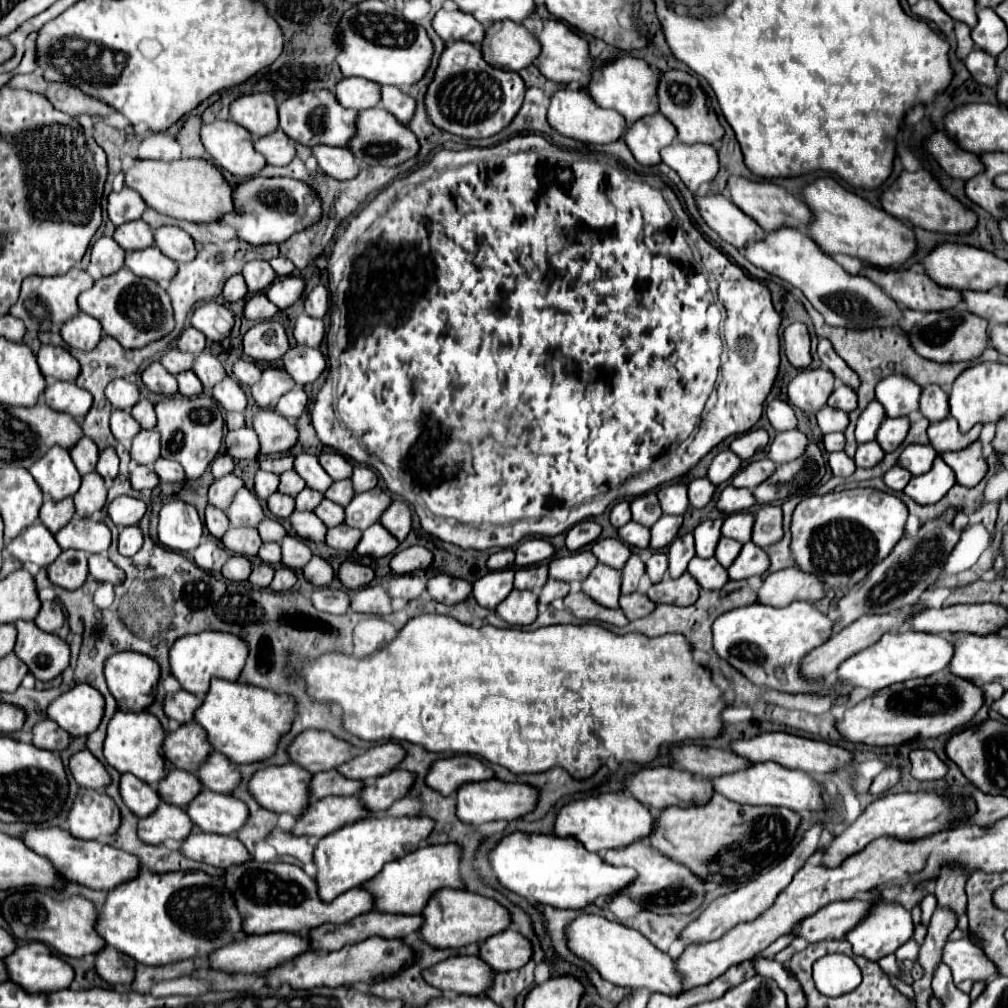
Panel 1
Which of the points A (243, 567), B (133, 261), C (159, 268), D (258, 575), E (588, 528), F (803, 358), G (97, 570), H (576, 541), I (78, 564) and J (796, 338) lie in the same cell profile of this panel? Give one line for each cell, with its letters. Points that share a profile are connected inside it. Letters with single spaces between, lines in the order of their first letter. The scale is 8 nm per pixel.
A
B C
D
E H
F J
G
I

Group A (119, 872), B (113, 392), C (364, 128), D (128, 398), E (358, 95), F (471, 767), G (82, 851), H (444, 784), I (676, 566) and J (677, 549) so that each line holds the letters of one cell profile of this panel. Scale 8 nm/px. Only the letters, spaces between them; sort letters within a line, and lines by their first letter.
A G
B D
C
E
F H
I J

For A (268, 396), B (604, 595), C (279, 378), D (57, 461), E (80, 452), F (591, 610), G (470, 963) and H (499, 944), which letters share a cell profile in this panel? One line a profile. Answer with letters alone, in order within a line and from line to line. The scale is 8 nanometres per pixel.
A C
B
D
E
F
G
H

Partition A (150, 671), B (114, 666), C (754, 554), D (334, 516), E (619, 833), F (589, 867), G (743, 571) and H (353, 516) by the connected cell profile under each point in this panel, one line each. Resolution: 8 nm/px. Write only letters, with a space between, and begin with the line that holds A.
A B
C G
D
E
F
H

